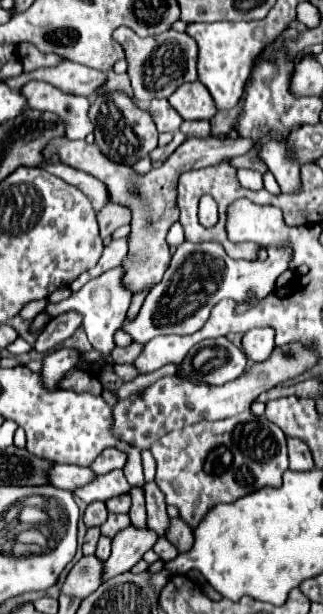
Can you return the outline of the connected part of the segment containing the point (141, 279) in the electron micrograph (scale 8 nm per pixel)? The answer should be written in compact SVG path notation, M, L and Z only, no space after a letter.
M56 138L46 150L44 154L50 156L54 152L58 152L60 160L76 170L88 172L94 178L98 178L100 182L106 184L108 192L110 192L110 202L116 204L126 204L132 210L132 232L130 232L130 252L128 258L122 262L122 266L126 268L126 276L124 282L132 292L142 290L144 286L156 284L162 280L164 270L170 264L170 252L168 252L168 244L166 244L166 232L172 226L172 222L178 220L178 206L176 206L176 184L178 184L178 176L186 170L196 170L196 168L206 168L212 164L218 164L222 160L228 160L232 156L242 156L246 154L250 148L254 148L252 138L204 138L204 140L196 140L196 138L188 138L184 140L174 154L160 166L160 168L152 168L148 174L136 174L130 166L122 166L122 164L114 164L110 162L96 144L86 144L86 140L76 140L70 142L68 138Z

